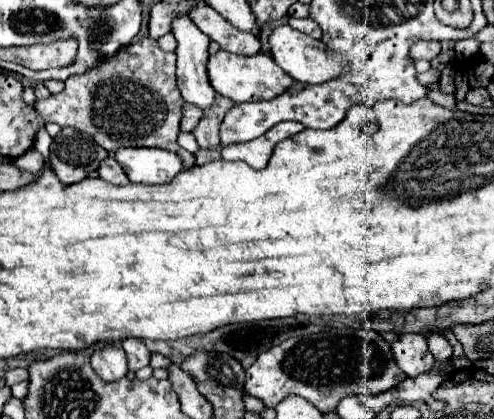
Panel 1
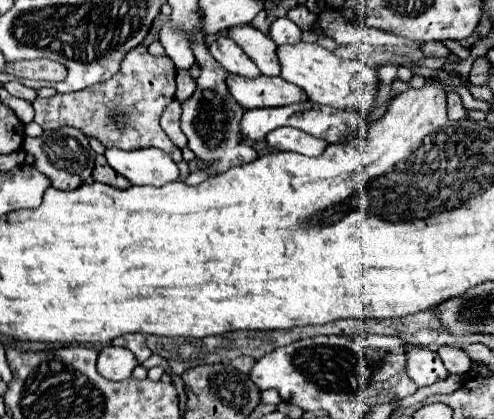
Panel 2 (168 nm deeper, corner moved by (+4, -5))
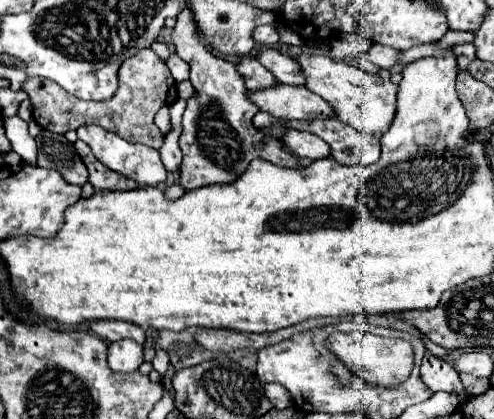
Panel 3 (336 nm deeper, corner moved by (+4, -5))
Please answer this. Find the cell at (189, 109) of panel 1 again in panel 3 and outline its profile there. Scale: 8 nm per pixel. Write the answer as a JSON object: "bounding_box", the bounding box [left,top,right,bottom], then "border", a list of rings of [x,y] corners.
{"bounding_box":[154,107,170,135],"border":[[[162,107],[162,109],[156,113],[154,123],[156,123],[156,127],[158,127],[164,135],[170,131],[170,111],[168,111],[168,107]]]}

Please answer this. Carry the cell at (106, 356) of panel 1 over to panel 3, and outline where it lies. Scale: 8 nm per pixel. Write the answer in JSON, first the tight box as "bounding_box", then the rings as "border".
{"bounding_box":[108,341,144,371],"border":[[[116,341],[108,347],[108,365],[112,371],[136,371],[144,361],[144,345],[136,341]]]}

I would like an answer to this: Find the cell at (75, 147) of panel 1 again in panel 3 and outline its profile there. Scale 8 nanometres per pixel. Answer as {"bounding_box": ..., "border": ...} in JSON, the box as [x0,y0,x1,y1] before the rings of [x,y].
{"bounding_box":[38,131,88,185],"border":[[[40,131],[38,137],[38,167],[56,169],[72,185],[84,185],[88,181],[88,171],[82,159],[76,155],[74,145],[64,137],[52,131]]]}

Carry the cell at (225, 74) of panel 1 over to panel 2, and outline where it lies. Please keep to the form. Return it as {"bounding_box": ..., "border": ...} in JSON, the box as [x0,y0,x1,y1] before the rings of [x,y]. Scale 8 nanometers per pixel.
{"bounding_box":[228,75,306,109],"border":[[[228,75],[228,91],[244,109],[280,107],[306,101],[306,93],[282,77],[260,75],[256,79]]]}

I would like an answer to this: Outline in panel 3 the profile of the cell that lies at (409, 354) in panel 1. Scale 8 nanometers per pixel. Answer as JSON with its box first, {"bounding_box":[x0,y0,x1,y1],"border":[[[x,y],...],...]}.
{"bounding_box":[420,351,468,401],"border":[[[430,351],[422,359],[420,367],[422,381],[432,389],[432,391],[446,391],[446,393],[458,393],[460,401],[468,399],[468,393],[464,391],[464,385],[456,373],[456,369],[444,361],[434,357]]]}

